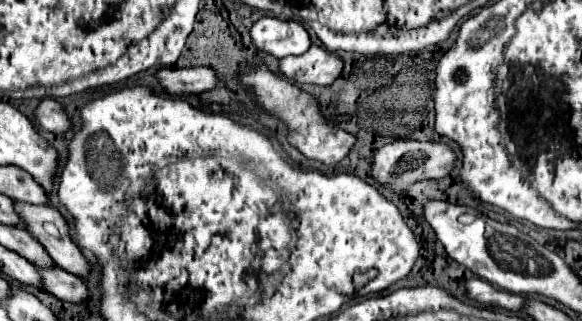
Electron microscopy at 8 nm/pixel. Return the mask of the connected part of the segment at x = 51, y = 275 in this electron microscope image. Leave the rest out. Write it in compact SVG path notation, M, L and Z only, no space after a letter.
M60 266L38 268L38 274L42 278L44 290L64 302L84 302L88 296L86 284L78 276L62 270Z

